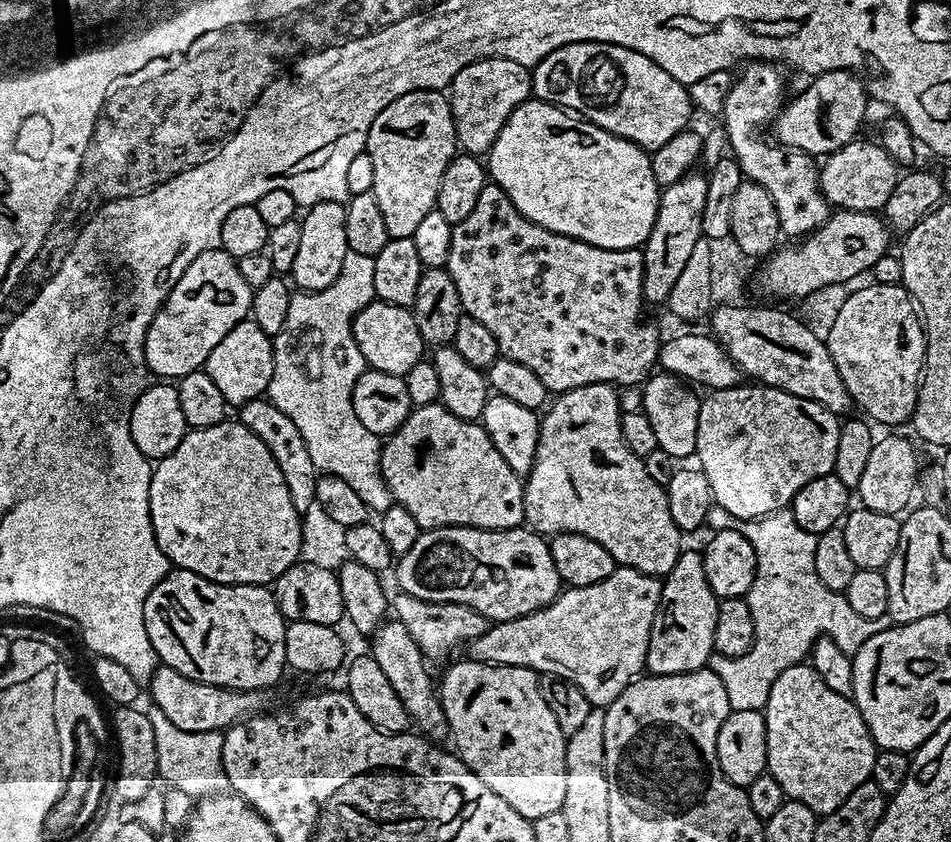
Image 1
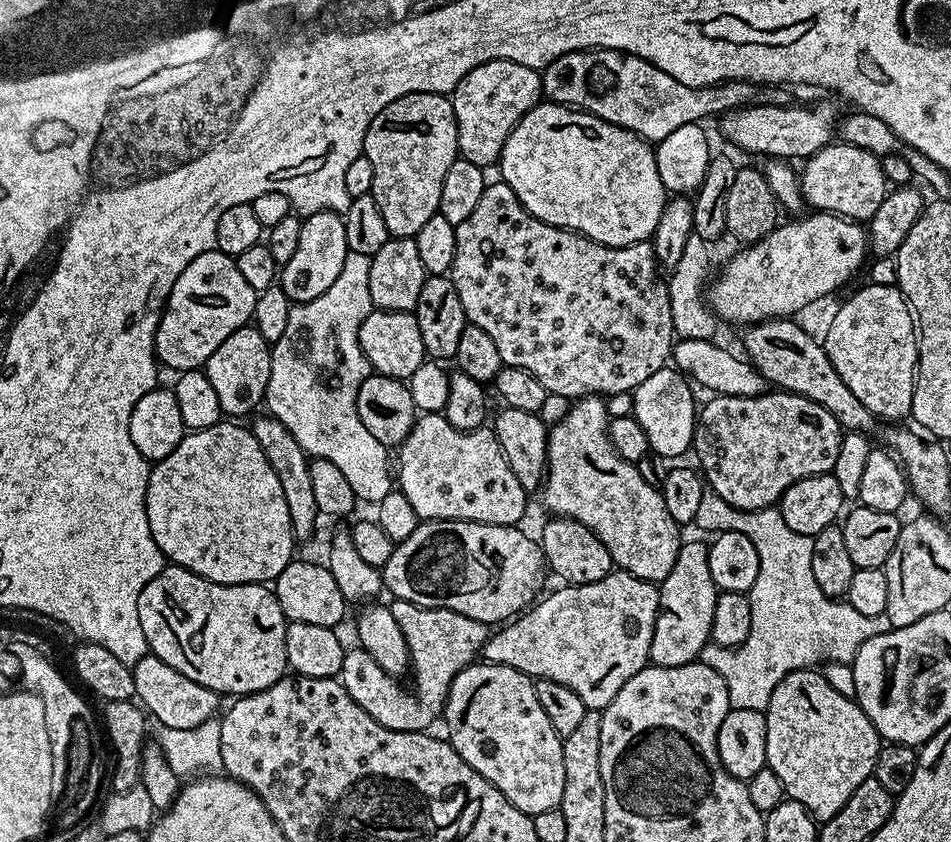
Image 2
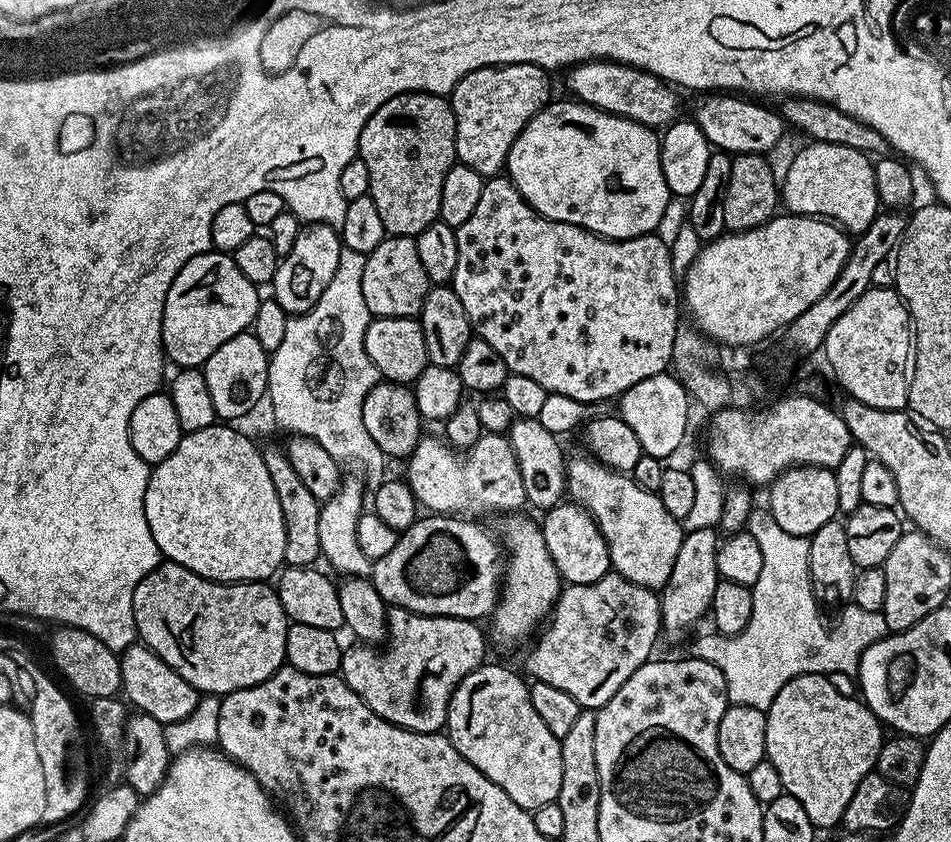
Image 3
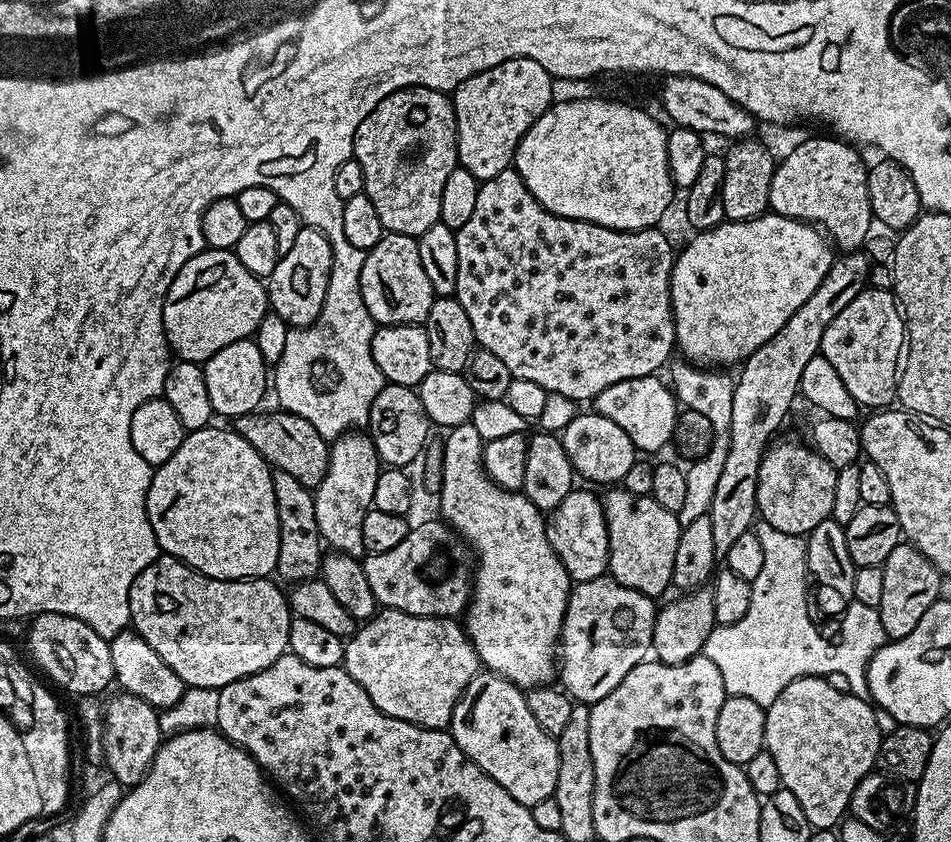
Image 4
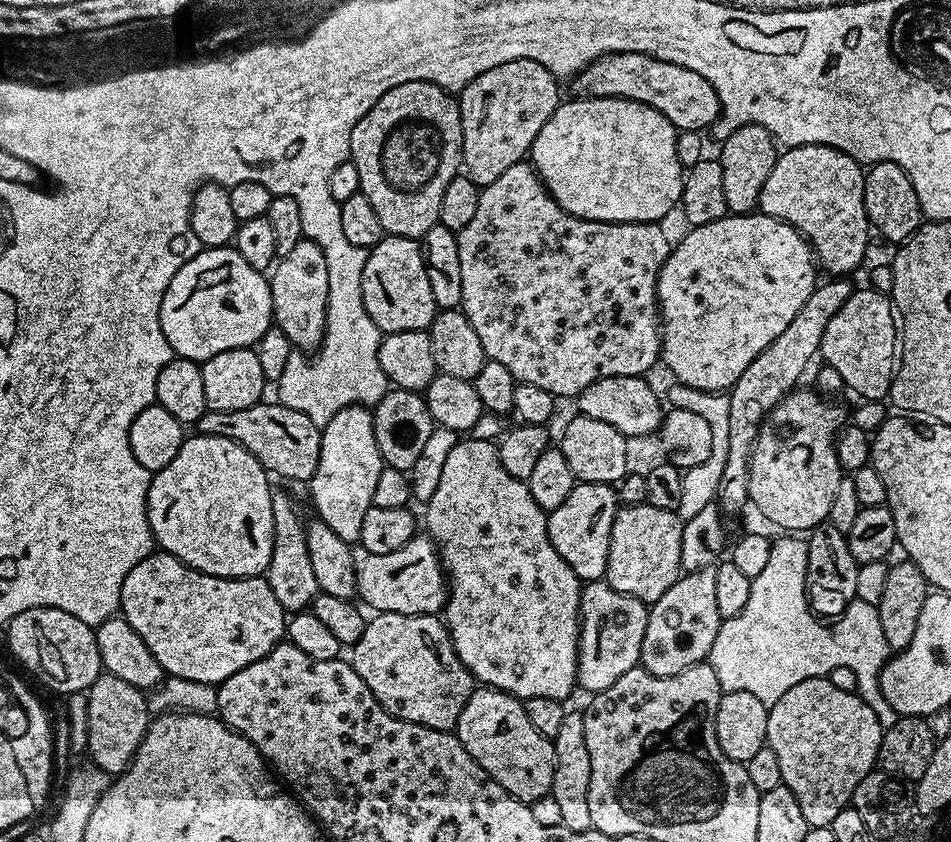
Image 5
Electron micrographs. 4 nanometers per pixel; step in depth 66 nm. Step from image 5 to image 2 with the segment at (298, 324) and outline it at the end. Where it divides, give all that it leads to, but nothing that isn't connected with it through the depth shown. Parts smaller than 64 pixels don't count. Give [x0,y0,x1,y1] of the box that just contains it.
[278,212,348,304]

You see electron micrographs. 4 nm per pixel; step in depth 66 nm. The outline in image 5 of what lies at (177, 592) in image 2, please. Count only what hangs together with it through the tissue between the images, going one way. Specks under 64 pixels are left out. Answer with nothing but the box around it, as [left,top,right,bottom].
[120,550,286,686]

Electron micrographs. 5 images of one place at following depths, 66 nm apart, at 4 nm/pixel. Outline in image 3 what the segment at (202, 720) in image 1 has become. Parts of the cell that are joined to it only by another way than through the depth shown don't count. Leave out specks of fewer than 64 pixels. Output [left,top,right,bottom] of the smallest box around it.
[120,642,201,724]

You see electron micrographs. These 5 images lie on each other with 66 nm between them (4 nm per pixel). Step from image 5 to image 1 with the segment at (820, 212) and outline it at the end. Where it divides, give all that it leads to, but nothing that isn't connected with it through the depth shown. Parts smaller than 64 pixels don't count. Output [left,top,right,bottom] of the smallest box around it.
[819,138,898,213]

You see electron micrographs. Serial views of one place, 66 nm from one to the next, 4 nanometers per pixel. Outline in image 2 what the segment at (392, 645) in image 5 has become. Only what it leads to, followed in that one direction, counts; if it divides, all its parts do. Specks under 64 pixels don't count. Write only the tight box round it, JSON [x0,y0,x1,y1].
[338,599,490,732]

